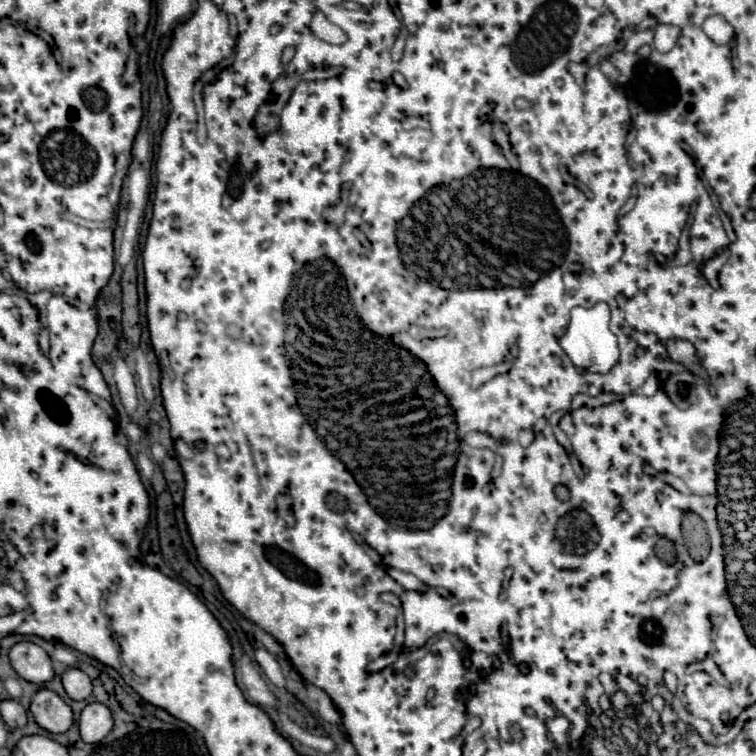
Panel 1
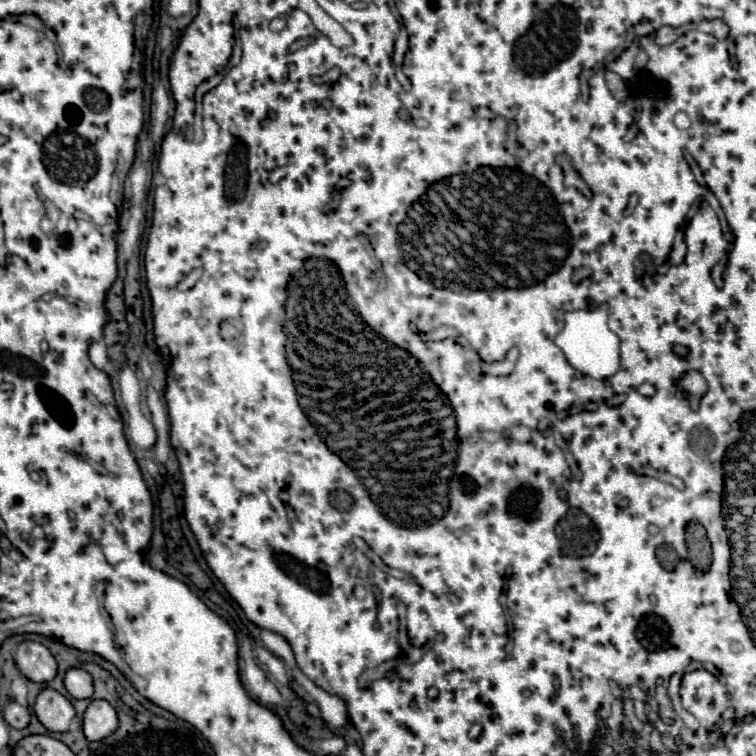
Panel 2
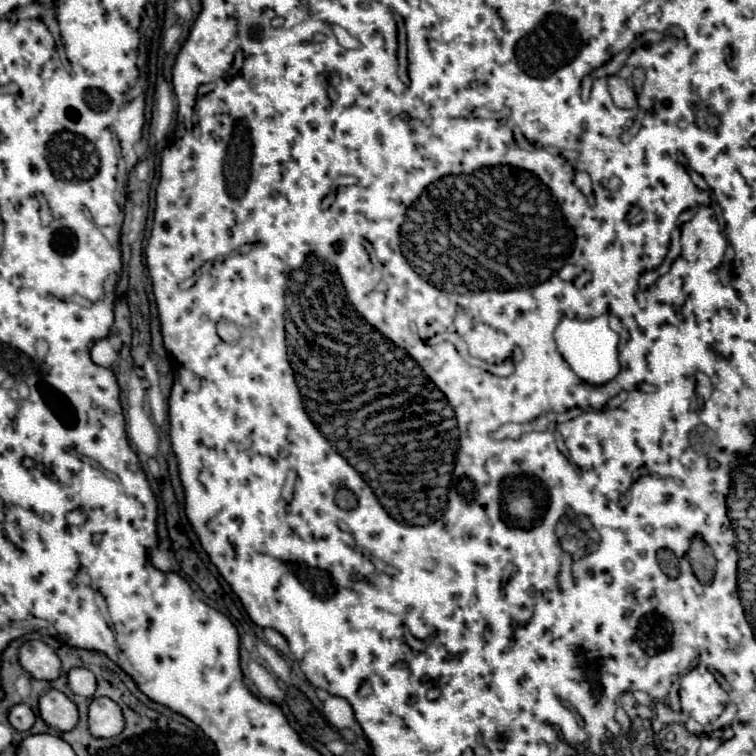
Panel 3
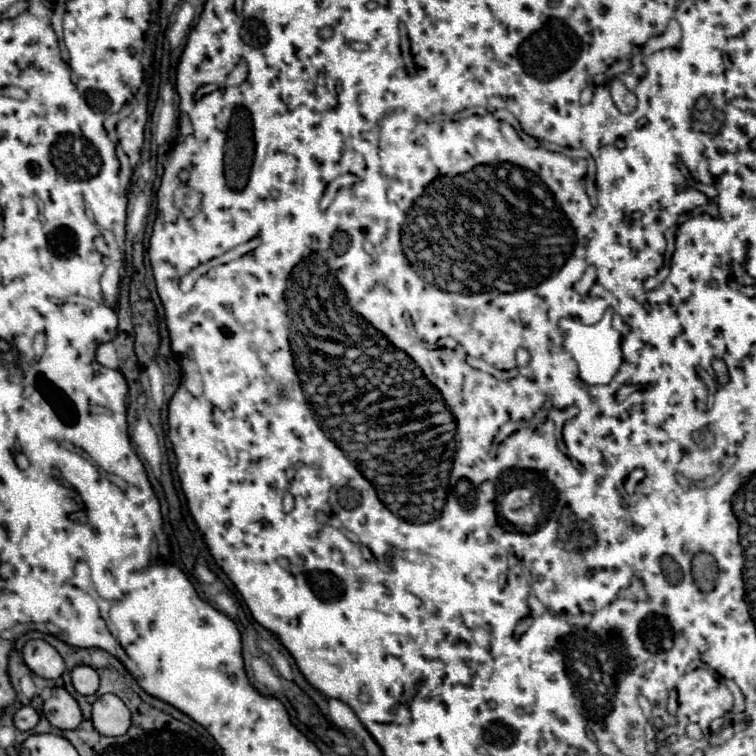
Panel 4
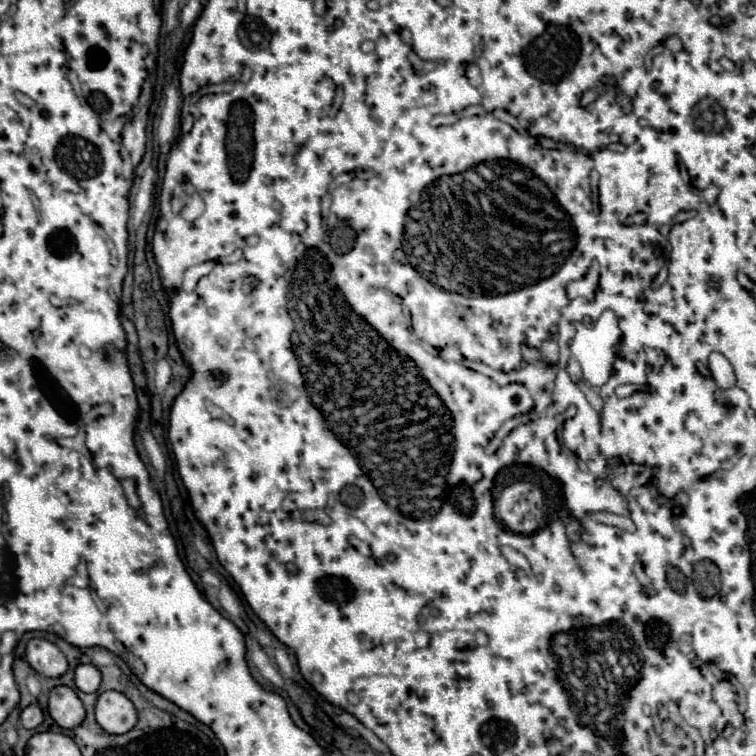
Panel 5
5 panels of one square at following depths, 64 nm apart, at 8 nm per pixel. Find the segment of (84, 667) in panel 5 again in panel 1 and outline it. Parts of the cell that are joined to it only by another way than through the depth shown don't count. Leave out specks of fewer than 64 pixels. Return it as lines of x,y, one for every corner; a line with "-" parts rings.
68,668
62,674
62,684
64,684
64,690
68,692
68,696
72,700
84,700
92,692
92,682
90,682
88,674
84,674
78,668

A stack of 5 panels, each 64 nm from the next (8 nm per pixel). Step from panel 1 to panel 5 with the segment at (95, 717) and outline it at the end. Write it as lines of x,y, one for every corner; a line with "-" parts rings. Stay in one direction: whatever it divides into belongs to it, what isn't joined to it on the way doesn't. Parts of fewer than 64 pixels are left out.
108,690
98,696
96,720
108,734
124,734
136,726
138,714
128,696

